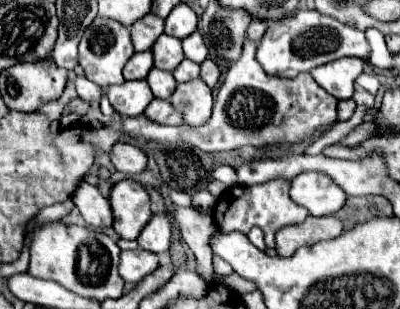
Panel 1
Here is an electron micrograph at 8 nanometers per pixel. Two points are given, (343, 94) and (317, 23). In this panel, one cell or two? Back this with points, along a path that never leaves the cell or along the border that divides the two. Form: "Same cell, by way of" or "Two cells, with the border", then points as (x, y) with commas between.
Two cells, with the border (309, 72), (318, 66), (323, 66), (345, 57), (361, 58), (367, 63)

